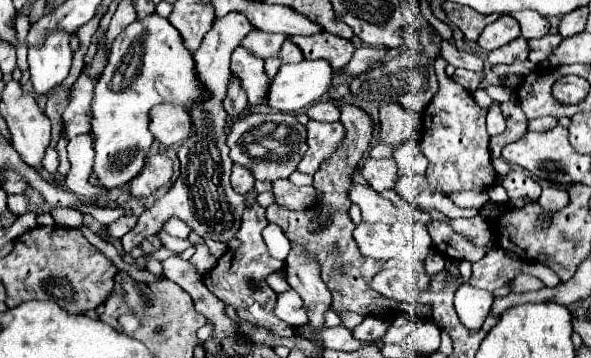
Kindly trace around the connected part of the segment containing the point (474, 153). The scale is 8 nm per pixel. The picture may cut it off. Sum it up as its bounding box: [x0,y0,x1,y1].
[422,28,496,196]

